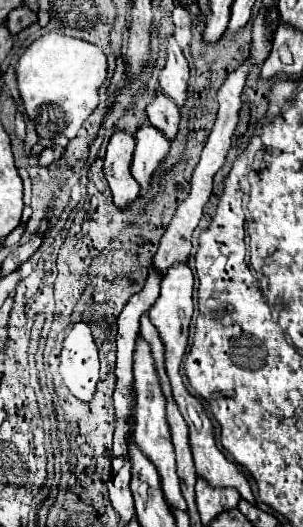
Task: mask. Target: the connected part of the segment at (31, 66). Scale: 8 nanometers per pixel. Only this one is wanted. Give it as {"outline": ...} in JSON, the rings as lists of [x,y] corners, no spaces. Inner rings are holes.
{"outline":[[[48,32],[36,38],[16,64],[16,82],[28,118],[34,122],[40,138],[56,138],[58,134],[72,140],[82,122],[98,106],[98,88],[106,80],[104,52],[78,38]]]}

